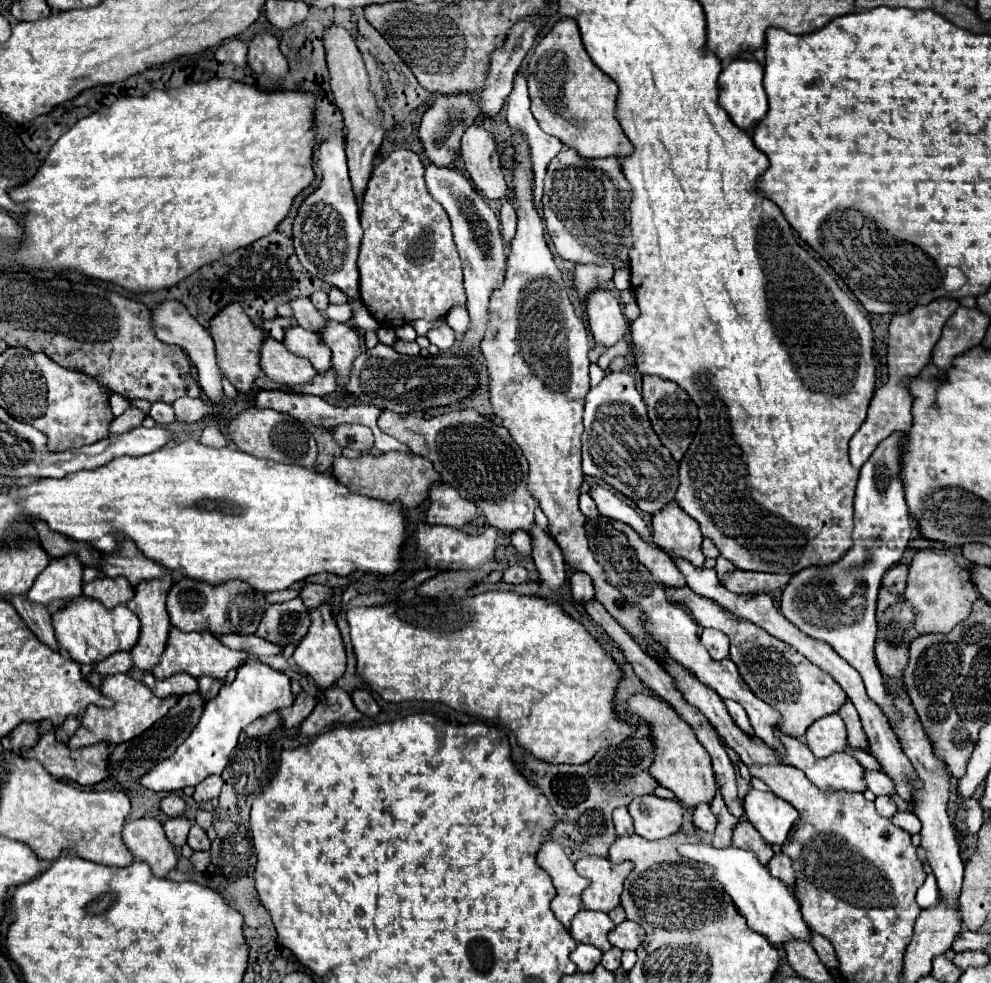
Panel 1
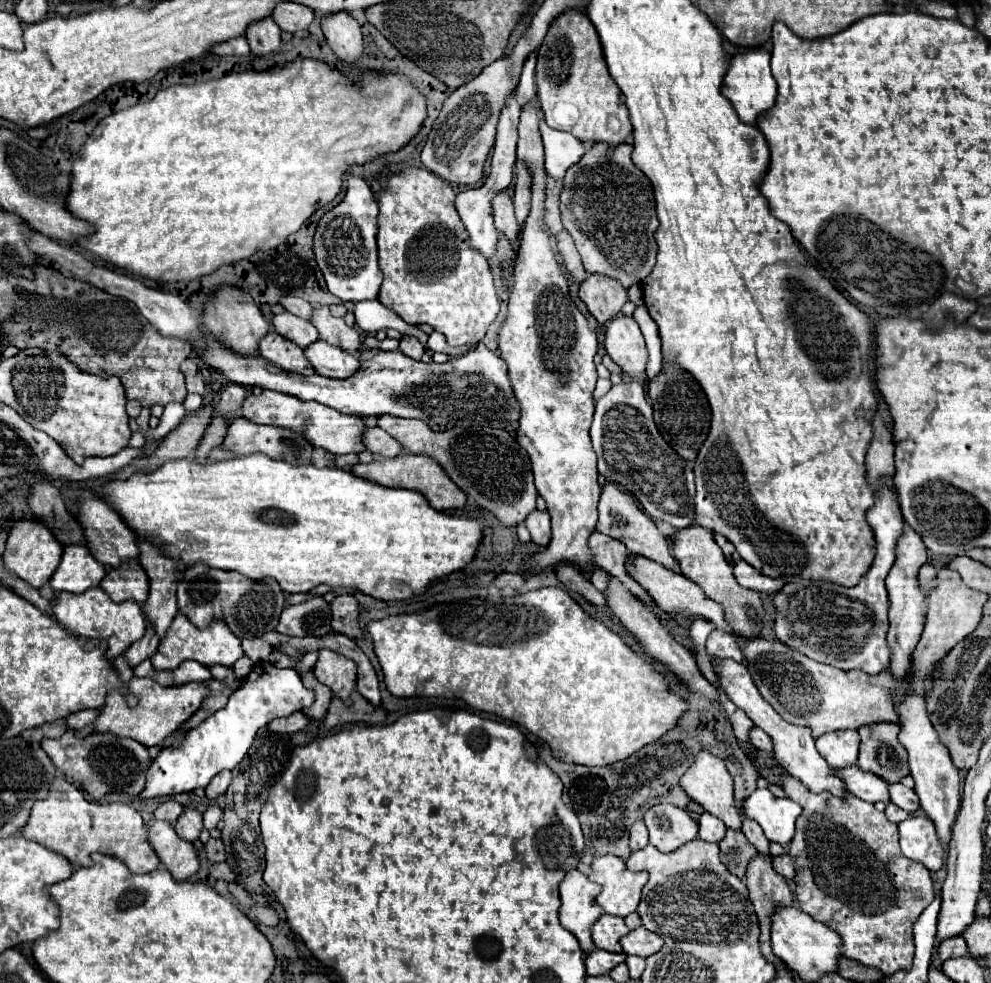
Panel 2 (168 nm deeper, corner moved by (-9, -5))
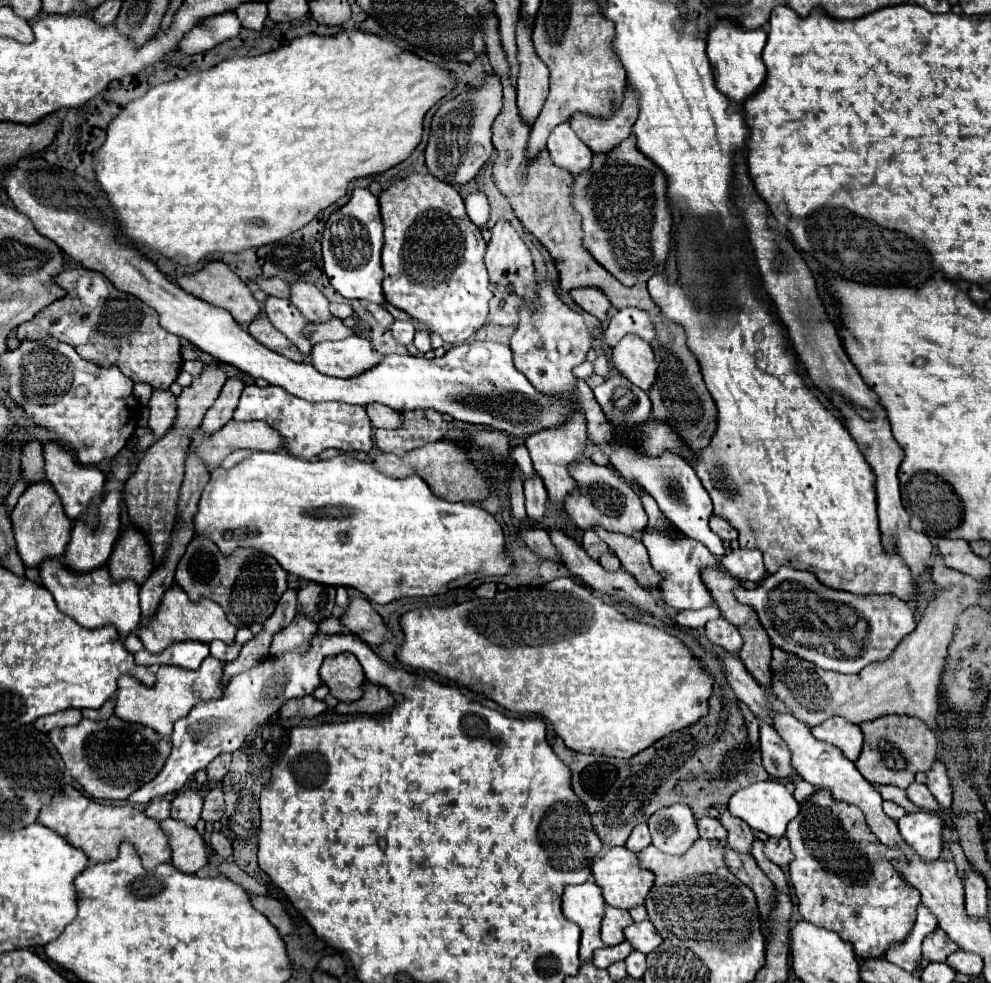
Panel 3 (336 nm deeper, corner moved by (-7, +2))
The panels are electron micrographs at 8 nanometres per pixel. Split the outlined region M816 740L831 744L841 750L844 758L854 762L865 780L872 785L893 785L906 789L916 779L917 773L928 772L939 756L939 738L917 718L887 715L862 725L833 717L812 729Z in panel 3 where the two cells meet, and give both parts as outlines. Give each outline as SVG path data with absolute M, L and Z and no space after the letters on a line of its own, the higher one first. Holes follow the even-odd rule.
M887 715L860 725L864 736L861 754L855 767L872 785L893 785L906 789L917 773L928 772L939 756L939 738L917 718Z
M833 717L812 729L816 740L831 744L841 750L844 758L856 762L861 754L864 736L860 725L848 722L845 718Z

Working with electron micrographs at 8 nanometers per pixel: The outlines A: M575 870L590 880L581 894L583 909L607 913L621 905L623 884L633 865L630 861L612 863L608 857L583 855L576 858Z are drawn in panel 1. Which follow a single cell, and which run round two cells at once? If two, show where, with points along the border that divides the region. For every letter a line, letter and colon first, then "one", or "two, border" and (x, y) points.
A: one

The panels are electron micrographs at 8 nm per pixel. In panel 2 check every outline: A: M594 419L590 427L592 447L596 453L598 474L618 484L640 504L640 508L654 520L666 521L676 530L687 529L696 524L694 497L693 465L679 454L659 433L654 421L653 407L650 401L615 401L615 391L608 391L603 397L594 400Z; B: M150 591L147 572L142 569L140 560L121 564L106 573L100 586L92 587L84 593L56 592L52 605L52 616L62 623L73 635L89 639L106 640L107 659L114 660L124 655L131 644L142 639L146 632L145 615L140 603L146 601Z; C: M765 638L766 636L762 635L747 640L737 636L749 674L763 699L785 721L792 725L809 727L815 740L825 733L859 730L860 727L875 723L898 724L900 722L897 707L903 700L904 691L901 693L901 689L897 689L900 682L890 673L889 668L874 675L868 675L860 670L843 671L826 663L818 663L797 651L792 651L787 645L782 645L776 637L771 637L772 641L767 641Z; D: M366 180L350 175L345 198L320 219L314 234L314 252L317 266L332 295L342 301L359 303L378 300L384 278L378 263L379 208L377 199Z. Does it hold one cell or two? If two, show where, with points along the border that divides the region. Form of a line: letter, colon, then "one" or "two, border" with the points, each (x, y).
A: one
B: two, border (99, 586), (116, 602), (132, 599), (139, 604)
C: one
D: one

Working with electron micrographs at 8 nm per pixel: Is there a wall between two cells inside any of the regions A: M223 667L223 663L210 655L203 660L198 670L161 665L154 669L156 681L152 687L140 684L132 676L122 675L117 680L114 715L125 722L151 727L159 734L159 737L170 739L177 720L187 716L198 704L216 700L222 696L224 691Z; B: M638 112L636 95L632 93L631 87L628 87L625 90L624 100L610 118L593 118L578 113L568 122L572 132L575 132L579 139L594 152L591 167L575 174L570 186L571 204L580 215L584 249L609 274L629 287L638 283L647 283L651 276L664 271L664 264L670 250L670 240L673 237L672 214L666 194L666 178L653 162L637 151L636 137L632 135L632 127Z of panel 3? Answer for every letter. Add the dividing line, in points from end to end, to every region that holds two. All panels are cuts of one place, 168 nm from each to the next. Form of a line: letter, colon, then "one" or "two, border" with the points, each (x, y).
A: one
B: two, border (631, 135), (622, 139), (608, 150), (600, 150), (594, 153)

